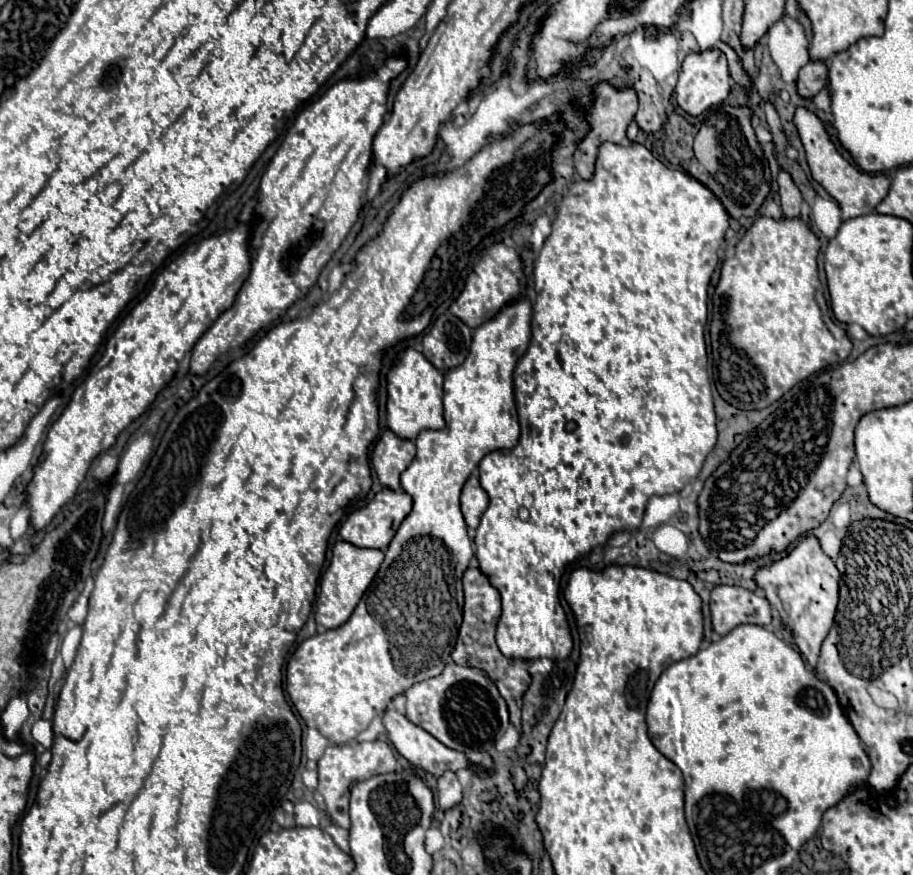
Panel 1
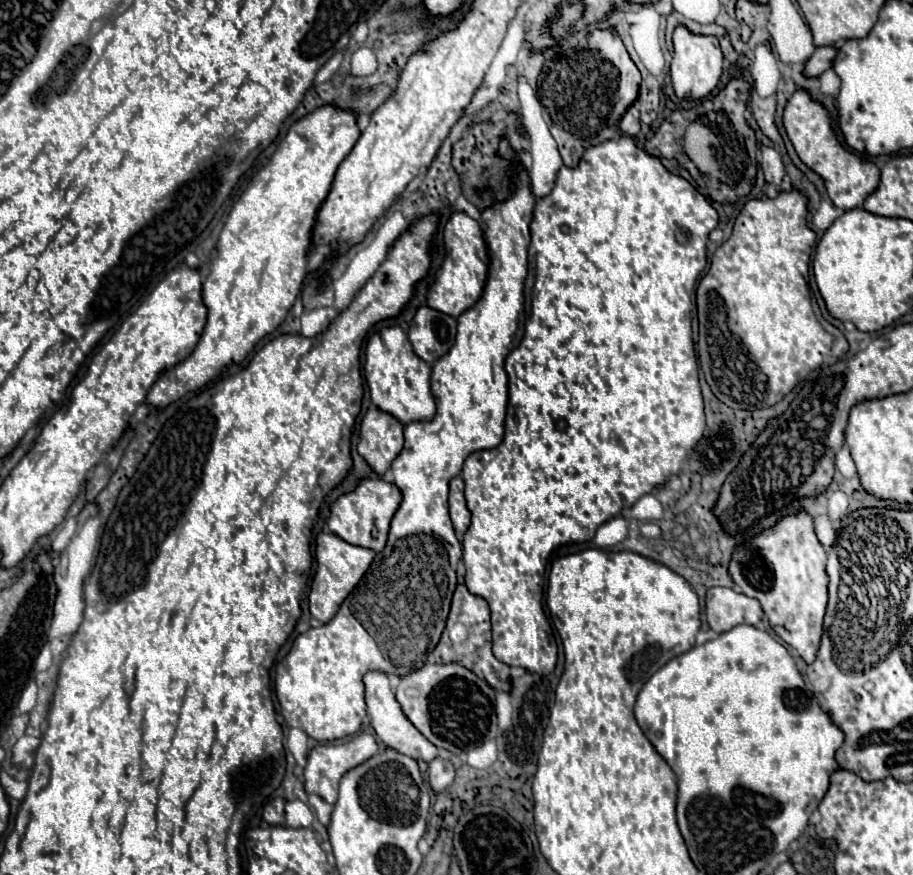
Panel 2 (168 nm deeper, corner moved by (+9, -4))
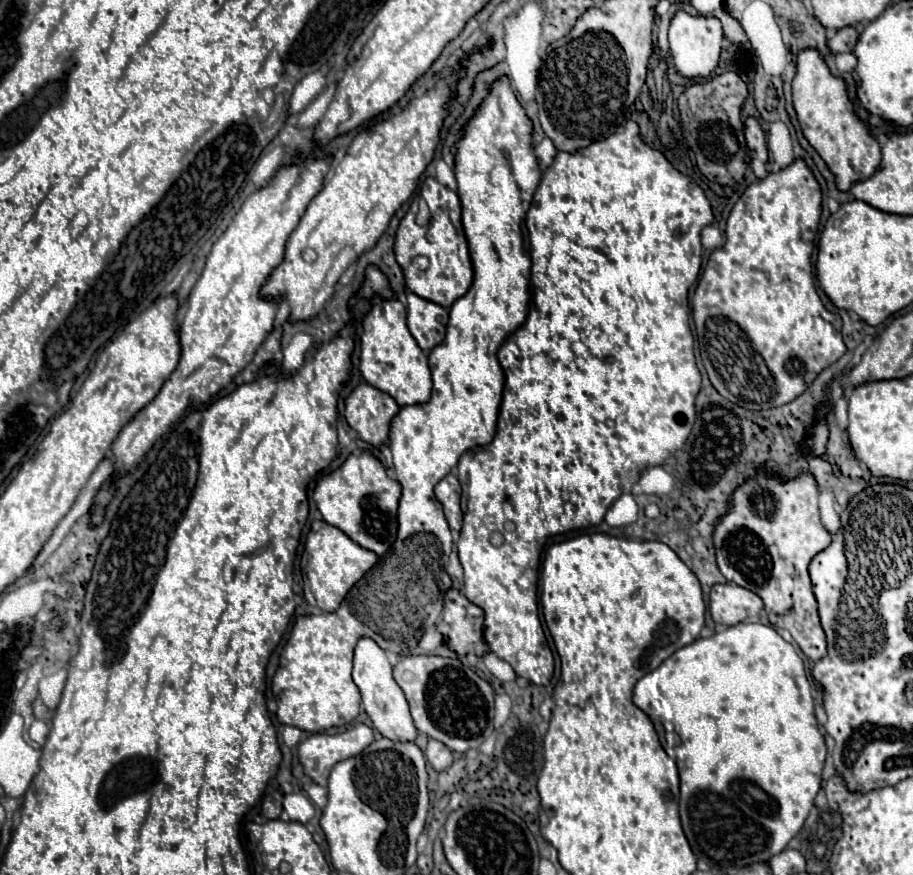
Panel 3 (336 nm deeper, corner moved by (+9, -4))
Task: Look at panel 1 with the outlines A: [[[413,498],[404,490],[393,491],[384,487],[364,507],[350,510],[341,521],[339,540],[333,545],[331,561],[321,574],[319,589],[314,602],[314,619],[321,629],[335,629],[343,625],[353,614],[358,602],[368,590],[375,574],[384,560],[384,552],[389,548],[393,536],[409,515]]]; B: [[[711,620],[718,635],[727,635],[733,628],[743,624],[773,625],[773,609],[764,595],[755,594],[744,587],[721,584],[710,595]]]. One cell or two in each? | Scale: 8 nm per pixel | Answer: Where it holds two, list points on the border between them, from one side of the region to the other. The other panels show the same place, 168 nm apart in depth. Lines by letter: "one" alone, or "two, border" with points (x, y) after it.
A: two, border (339, 539), (346, 540), (357, 546), (380, 548), (384, 551)
B: one

